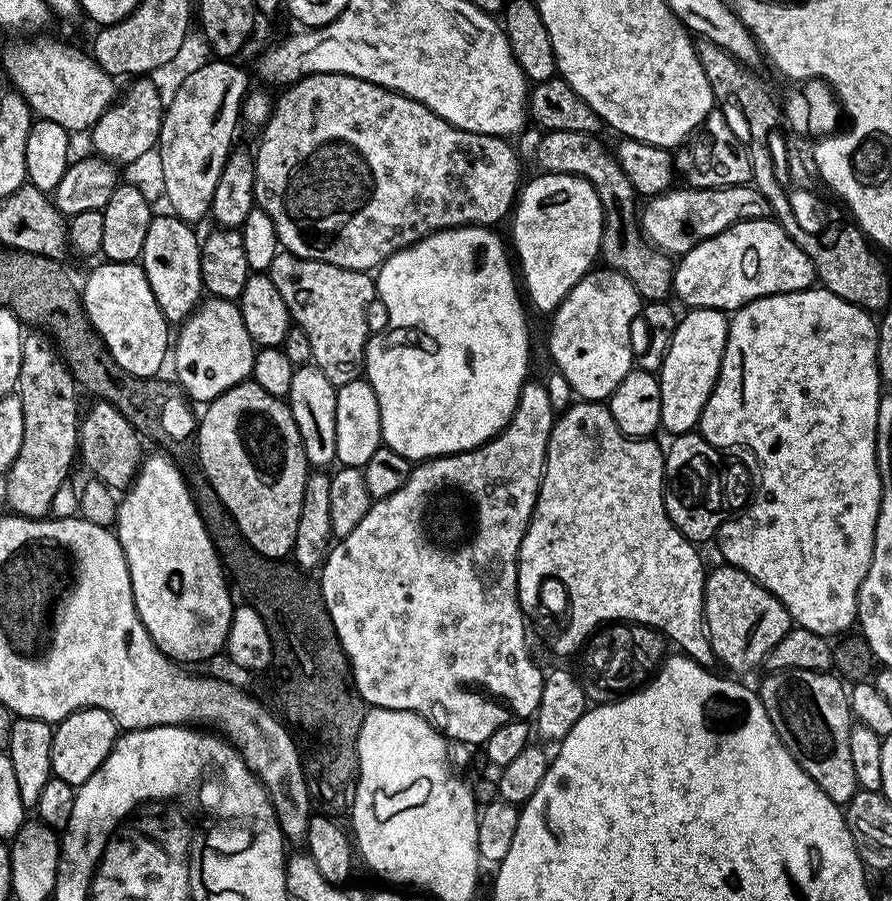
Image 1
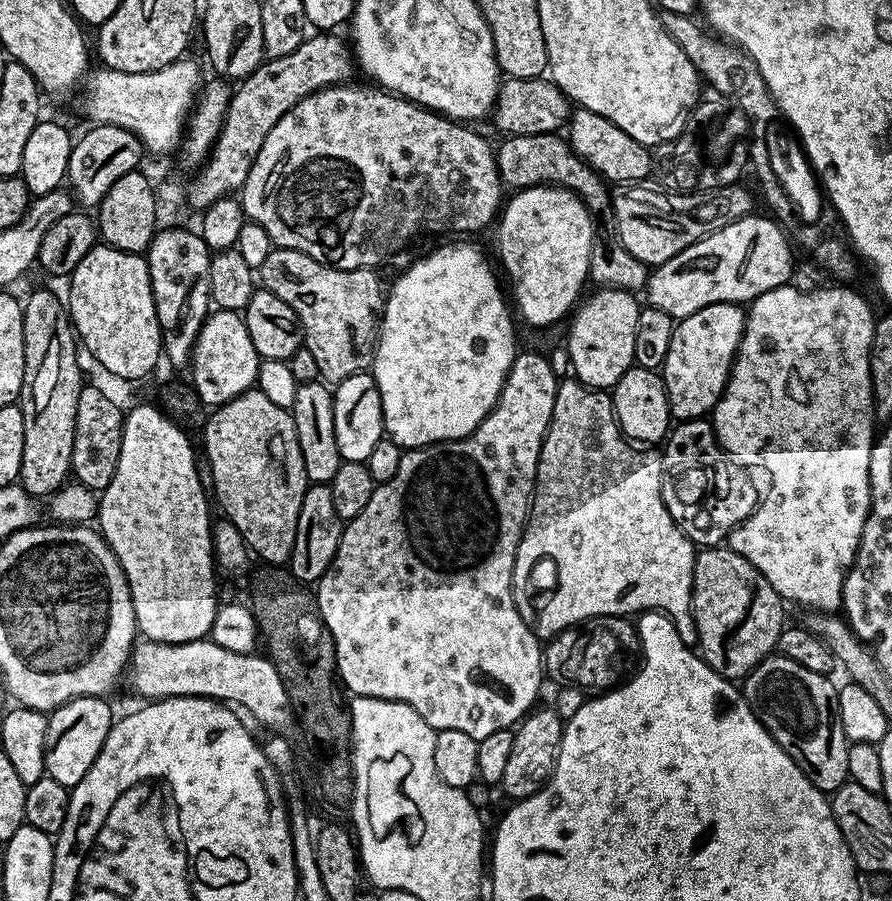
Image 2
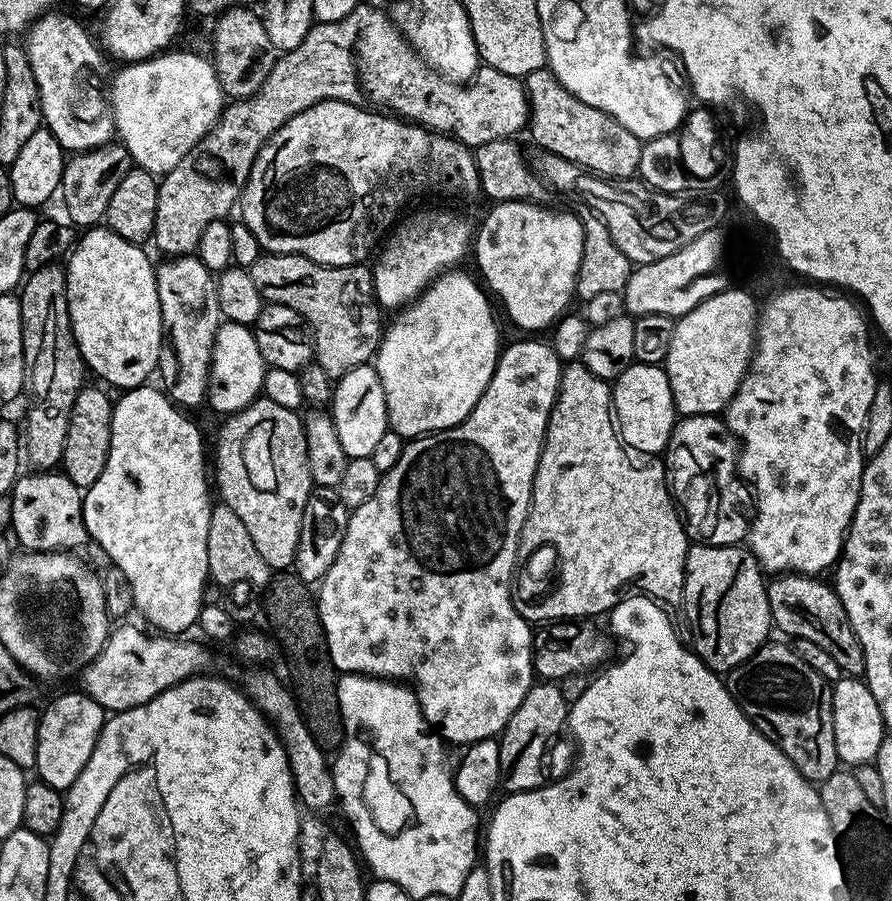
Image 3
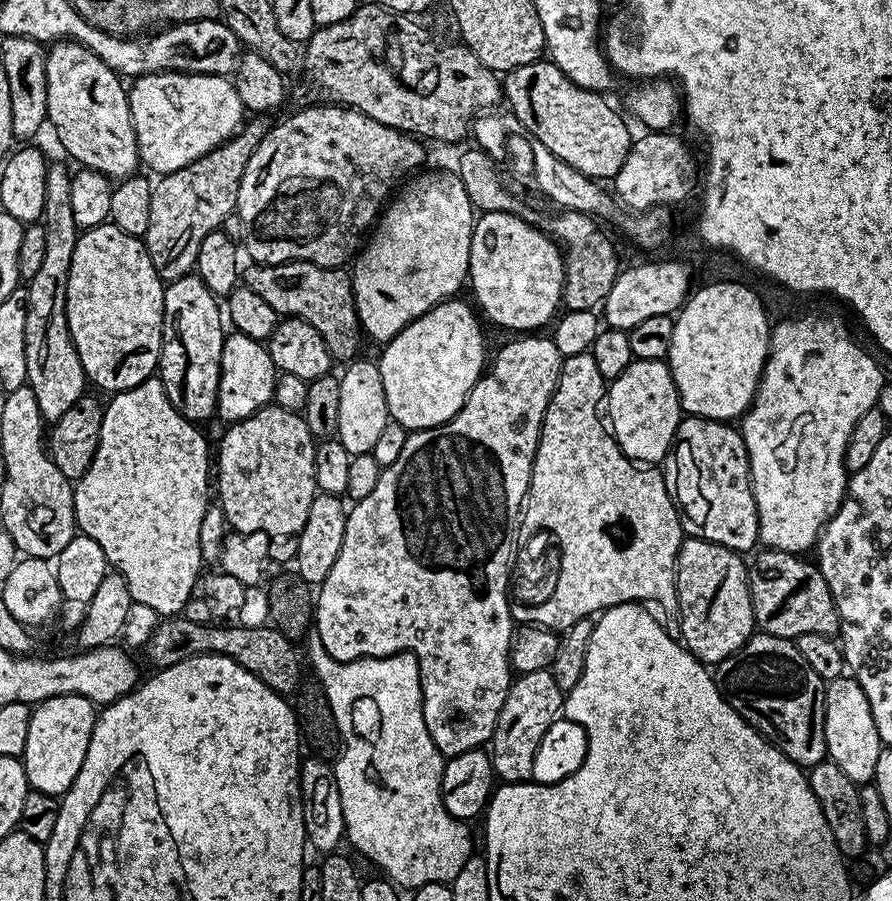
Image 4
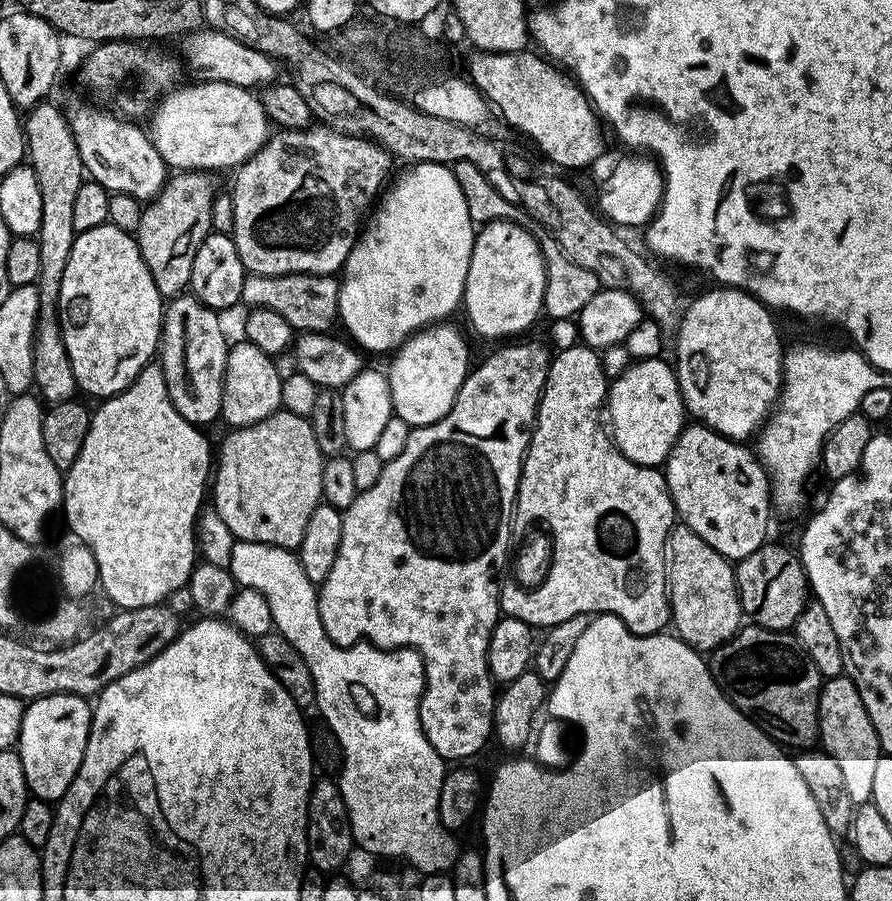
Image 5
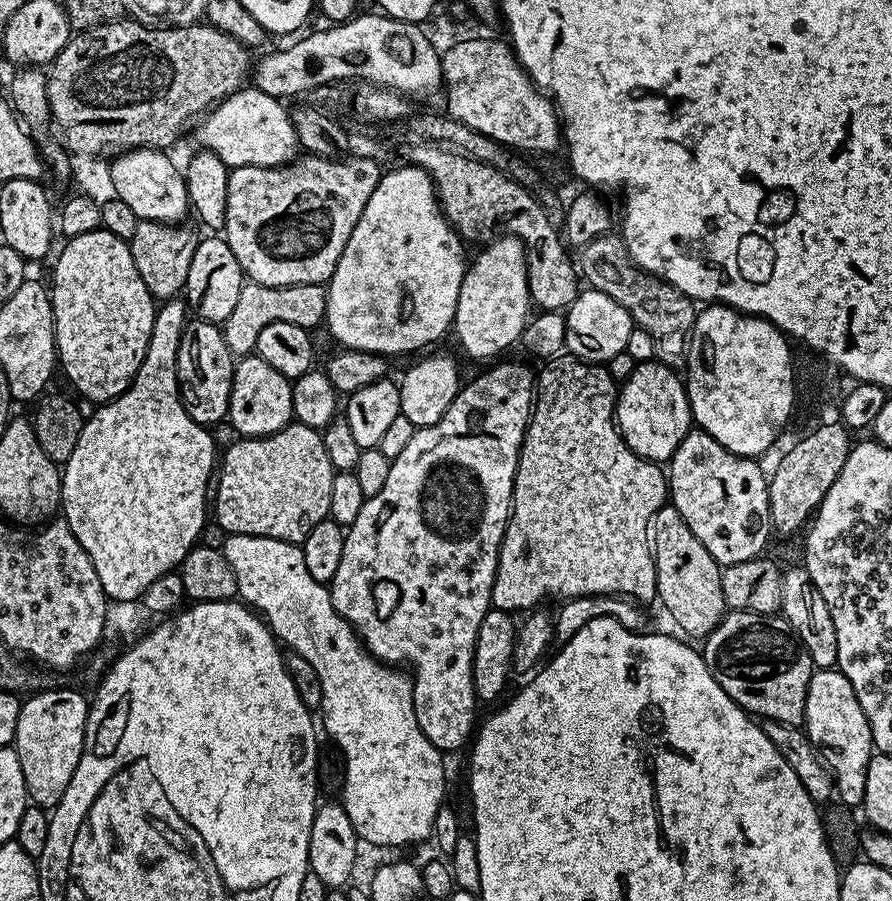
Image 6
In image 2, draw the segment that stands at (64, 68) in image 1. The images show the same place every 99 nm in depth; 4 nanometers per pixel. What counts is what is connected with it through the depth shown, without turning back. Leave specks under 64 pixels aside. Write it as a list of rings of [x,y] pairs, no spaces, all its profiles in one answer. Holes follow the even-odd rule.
[[[189,58],[176,60],[156,72],[126,74],[122,70],[101,67],[87,81],[89,92],[84,100],[84,112],[93,125],[113,124],[133,132],[151,152],[172,152],[181,147],[186,121],[202,88],[200,68]]]

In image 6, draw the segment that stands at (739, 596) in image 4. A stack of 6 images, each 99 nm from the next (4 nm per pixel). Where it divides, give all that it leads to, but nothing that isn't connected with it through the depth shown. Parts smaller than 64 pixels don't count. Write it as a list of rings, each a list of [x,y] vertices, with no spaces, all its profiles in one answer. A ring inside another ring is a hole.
[[[671,518],[654,532],[654,559],[656,562],[656,594],[665,608],[674,614],[676,621],[688,631],[689,637],[707,637],[716,629],[721,616],[725,615],[724,587],[720,581],[721,565],[694,538],[690,526],[679,518]]]

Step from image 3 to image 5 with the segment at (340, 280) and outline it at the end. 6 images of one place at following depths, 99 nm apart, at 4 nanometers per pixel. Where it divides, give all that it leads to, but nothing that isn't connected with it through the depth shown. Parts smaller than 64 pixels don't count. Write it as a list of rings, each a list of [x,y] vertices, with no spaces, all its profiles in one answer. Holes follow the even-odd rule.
[[[305,272],[285,276],[248,274],[242,282],[242,300],[245,305],[248,303],[248,306],[274,310],[282,314],[282,318],[286,318],[286,322],[290,322],[294,330],[300,332],[328,332],[336,320],[340,296],[342,297],[342,288],[335,275],[315,276]]]

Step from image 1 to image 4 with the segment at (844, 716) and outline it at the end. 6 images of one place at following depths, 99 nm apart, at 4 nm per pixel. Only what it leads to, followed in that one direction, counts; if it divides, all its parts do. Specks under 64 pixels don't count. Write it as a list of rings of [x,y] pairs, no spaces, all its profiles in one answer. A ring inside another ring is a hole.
[[[757,631],[734,654],[730,654],[730,658],[715,665],[714,679],[728,699],[728,705],[783,756],[788,756],[805,770],[811,770],[826,760],[826,682],[814,674],[796,643]]]

